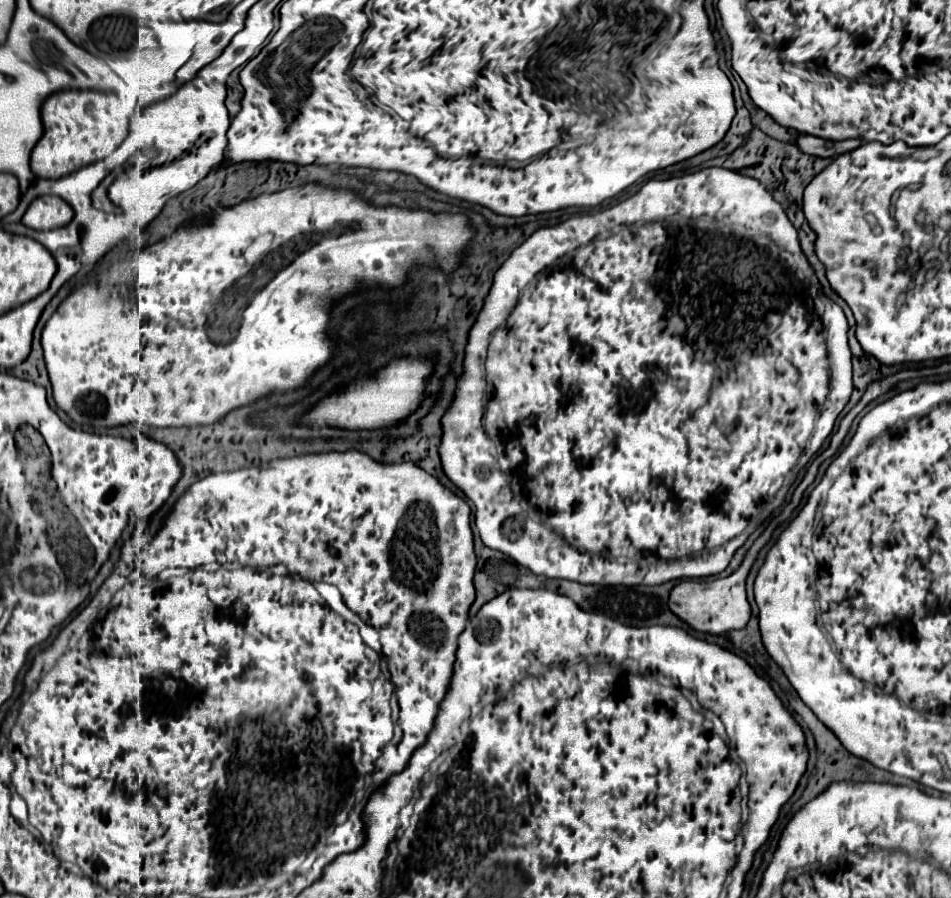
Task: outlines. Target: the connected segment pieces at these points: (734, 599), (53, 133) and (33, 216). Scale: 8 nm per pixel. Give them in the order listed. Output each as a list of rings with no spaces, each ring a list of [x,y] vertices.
[[[897,372],[897,374],[891,374],[891,376],[887,376],[887,378],[875,380],[875,382],[871,382],[871,384],[867,386],[867,390],[865,390],[863,398],[859,400],[859,404],[843,416],[843,420],[841,420],[841,424],[839,424],[839,430],[833,434],[829,447],[824,452],[817,455],[811,462],[811,465],[807,467],[805,476],[795,489],[791,501],[783,507],[782,511],[775,515],[776,517],[769,520],[763,533],[754,542],[752,547],[747,550],[747,554],[745,554],[741,566],[739,566],[731,576],[727,576],[727,578],[717,578],[717,580],[709,580],[709,582],[683,580],[683,582],[679,582],[679,584],[675,584],[675,586],[671,588],[667,606],[669,606],[669,610],[671,610],[677,618],[681,618],[683,622],[687,622],[693,630],[697,630],[697,632],[709,632],[709,634],[725,634],[725,632],[729,632],[729,630],[743,628],[743,626],[749,622],[749,618],[751,618],[751,608],[749,608],[749,602],[747,602],[747,596],[745,596],[745,578],[747,578],[747,574],[749,574],[749,568],[751,568],[753,562],[755,562],[755,556],[757,556],[759,551],[770,541],[777,525],[786,522],[788,518],[791,517],[793,511],[799,505],[806,489],[815,481],[820,465],[838,452],[841,447],[841,442],[844,441],[847,432],[849,432],[849,426],[851,426],[853,418],[855,418],[871,400],[875,400],[877,396],[881,396],[883,392],[887,392],[889,388],[893,388],[899,380],[903,380],[903,372]]]
[[[61,90],[51,94],[41,106],[45,126],[43,138],[31,154],[31,170],[37,178],[61,178],[87,164],[107,158],[127,136],[129,118],[111,92],[95,90]]]
[[[39,196],[31,202],[21,224],[33,230],[55,230],[73,220],[71,206],[57,196]]]

